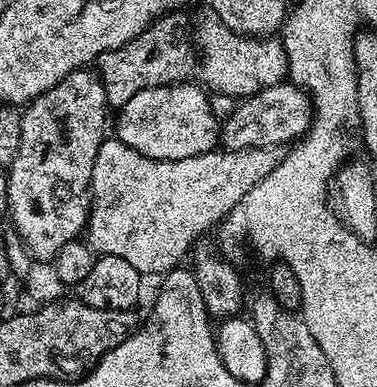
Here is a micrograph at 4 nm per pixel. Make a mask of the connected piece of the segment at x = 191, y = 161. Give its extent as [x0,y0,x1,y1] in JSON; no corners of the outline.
[84,138,286,274]

